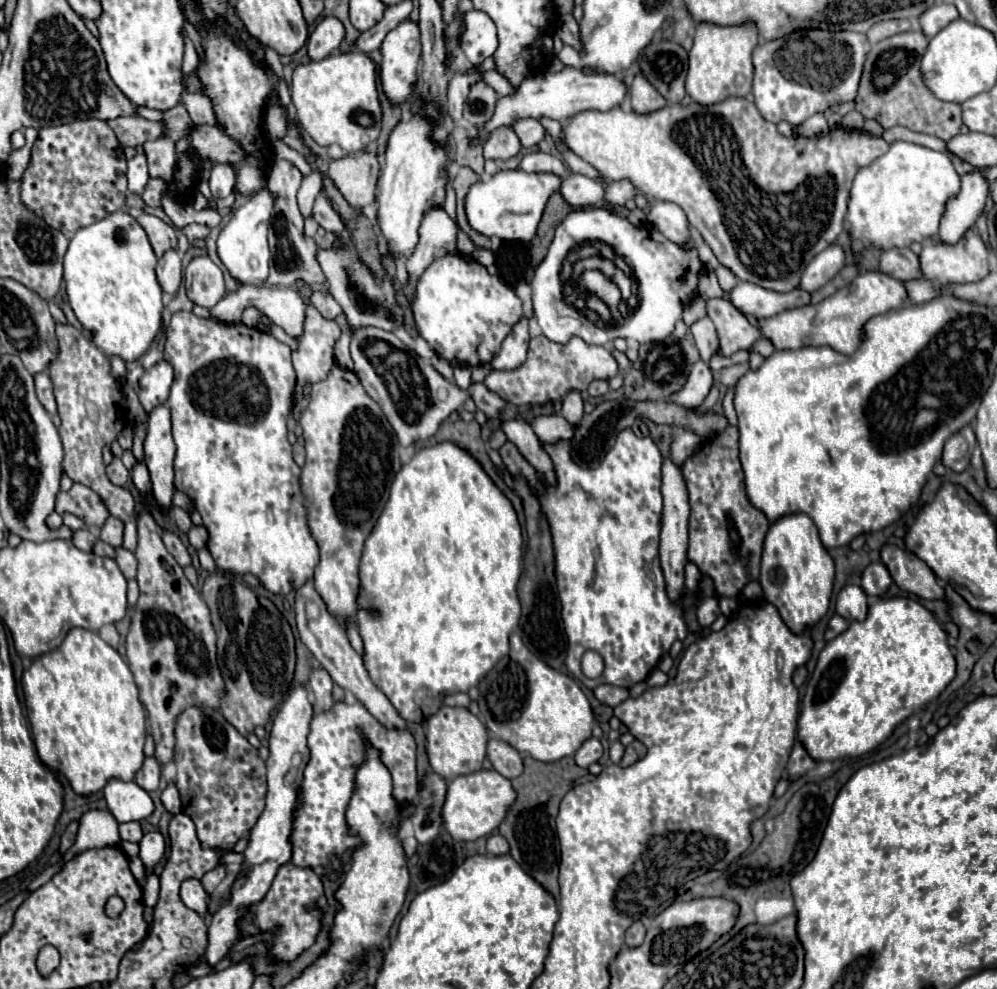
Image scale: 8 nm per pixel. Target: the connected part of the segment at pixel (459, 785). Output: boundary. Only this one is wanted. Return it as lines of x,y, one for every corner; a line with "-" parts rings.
493,768
457,776
449,782
447,788
447,804
443,806
445,830
455,840
477,840
481,836
489,836
507,818
507,812
511,810
511,804
515,804
515,800
517,792
511,786
511,780
501,776

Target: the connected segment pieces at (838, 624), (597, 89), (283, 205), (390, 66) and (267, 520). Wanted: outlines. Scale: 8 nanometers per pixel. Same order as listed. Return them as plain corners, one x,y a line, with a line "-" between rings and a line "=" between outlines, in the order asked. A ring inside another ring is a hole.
835,614
835,616
829,620
825,638
827,638
827,640
833,640
833,638
837,638
839,634
843,634
845,630
847,630
847,622
845,622
845,618
841,618
839,614
=
565,66
561,72
555,72
555,74
543,72
543,74
537,74
535,78
529,76
521,82
515,96
499,98
495,116
483,126
483,130
479,130
479,140
483,140
491,130
495,130
499,126
511,126
517,118
547,116
547,118
555,118
555,120
565,120
583,110
607,112
615,106
623,106
625,98
627,98
625,82
611,74
585,74
583,70
=
279,160
273,166
273,172
267,180
267,190
275,198
271,226
269,226
269,248
271,248
271,272
269,284
281,282
287,286
295,286
297,280
303,280
311,286
311,290
327,290
327,278
323,276
317,260
315,260
315,240
303,236
303,216
297,206
297,190
303,182
303,174
289,160
=
403,20
391,30
381,44
383,62
379,66
381,84
393,104
411,96
411,84
415,84
417,66
421,60
419,26
413,20
=
177,312
171,318
171,324
167,326
167,342
165,342
165,360
175,370
175,382
171,386
171,394
167,400
167,408
171,410
171,422
173,422
173,440
177,446
175,452
175,488
183,490
195,504
197,512
203,518
203,526
209,532
207,548
217,564
219,570
233,572
233,574
253,574
257,580
271,590
273,594
289,594
299,590
305,582
313,580
313,572
319,564
319,548
317,542
311,536
309,524
307,524
307,508
305,508
305,494
299,484
299,466
293,462
291,444
287,440
287,418
293,408
293,392
295,392
295,372
291,366
291,348
279,340
275,340
271,334
259,330
259,328
247,328
245,324
223,324
215,320
197,318
193,312
-
195,344
205,344
207,352
203,352
197,360
187,358
187,352

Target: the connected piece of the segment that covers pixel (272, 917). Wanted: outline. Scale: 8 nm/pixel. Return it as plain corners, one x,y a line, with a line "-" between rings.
285,864
283,868
279,868
267,896
259,904
251,906
251,912
239,922
239,928
243,934
257,934
261,930
273,930
275,926
281,926
275,938
275,948
271,952
279,960
291,962
315,942
321,914
313,908
313,904
321,894
323,894
323,884
311,868

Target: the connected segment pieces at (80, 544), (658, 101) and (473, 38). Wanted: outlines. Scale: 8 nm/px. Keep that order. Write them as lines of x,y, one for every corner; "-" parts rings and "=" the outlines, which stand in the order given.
77,530
75,536
73,536
73,544
81,550
91,550
91,544
95,542
95,536
89,532
89,530
=
637,72
637,76
633,78
629,96
631,96
631,108
635,112
653,112
655,108
663,108
663,104
667,104
667,100
641,72
=
469,10
463,16
465,22
465,32
461,40
461,50
469,58
471,64
481,64
485,58
493,56
499,38
497,38
497,28
495,22
481,10

